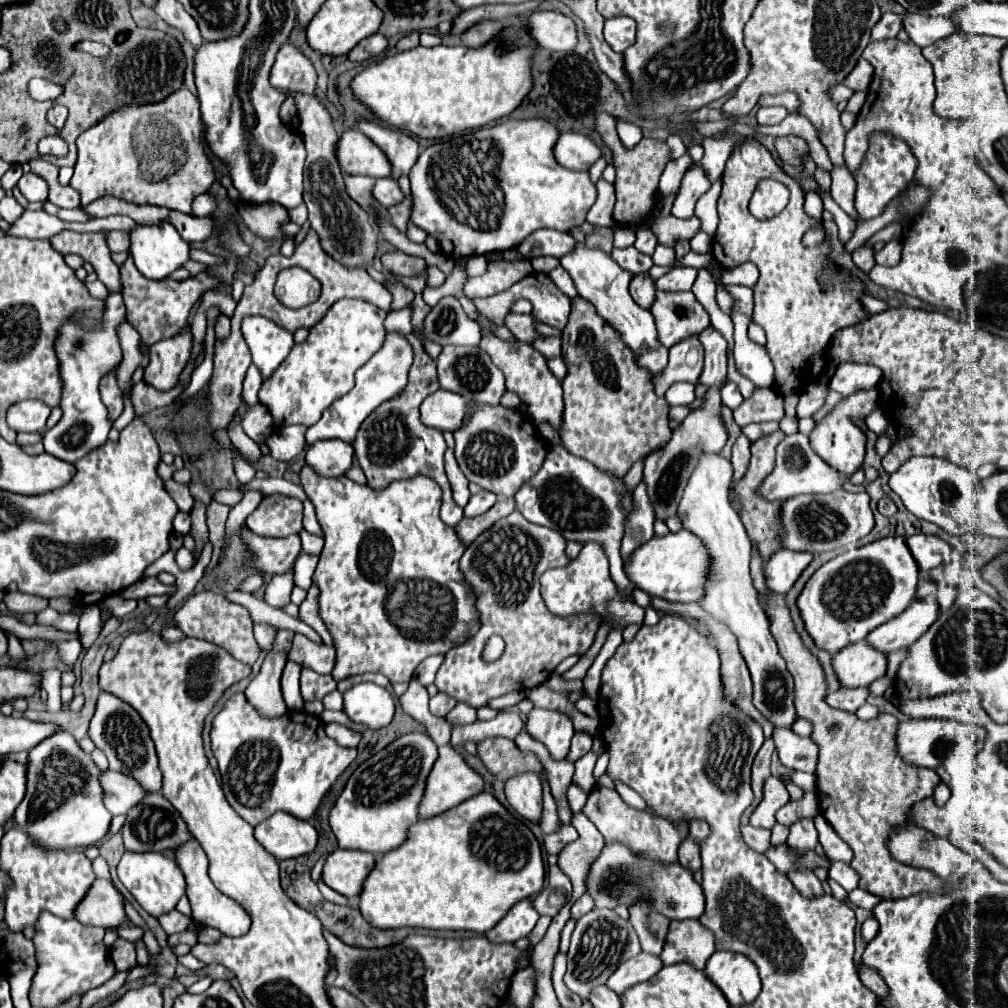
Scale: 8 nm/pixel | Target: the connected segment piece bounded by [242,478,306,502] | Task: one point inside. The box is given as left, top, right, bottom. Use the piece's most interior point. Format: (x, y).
(272, 485)

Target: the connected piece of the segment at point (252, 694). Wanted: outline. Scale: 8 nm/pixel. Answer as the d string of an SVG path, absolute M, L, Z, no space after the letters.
M276 630L272 650L266 654L260 672L252 678L248 688L244 690L250 704L254 704L264 716L282 716L286 712L286 704L280 692L280 676L286 664L286 656L292 644L294 632Z

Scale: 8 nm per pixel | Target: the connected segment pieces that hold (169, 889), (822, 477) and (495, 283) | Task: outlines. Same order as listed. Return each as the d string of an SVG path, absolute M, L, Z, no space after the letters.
M124 852L120 864L118 864L118 878L126 886L126 890L136 898L136 902L152 916L166 914L176 908L178 900L186 894L186 880L174 862L172 856L158 854L158 852L144 852L144 854L134 854L134 852Z
M796 432L792 436L786 436L778 444L776 466L762 480L756 494L766 498L768 502L780 502L780 500L788 500L788 498L800 496L800 494L828 494L828 492L838 490L842 486L842 482L844 482L844 478L838 472L834 472L834 468L824 464L824 460L818 458L816 452L812 452L812 448L808 444L808 436Z
M510 260L510 262L490 262L488 270L482 276L470 278L464 284L462 294L476 298L476 296L492 296L496 292L502 292L510 288L514 282L522 280L524 276L532 274L534 268L530 260Z

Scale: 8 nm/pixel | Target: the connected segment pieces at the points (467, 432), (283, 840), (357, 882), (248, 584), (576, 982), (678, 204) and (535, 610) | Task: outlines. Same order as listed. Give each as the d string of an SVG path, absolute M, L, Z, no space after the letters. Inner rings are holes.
M476 402L474 412L464 422L462 428L454 432L456 440L456 460L464 476L482 486L484 490L494 492L496 496L510 498L526 484L546 460L548 448L542 442L532 420L520 410L512 410L506 406L492 406Z
M276 812L254 830L256 840L276 860L288 860L314 850L318 836L308 820L298 820L286 812Z
M338 848L332 854L328 854L322 868L322 880L338 894L346 898L356 898L372 866L374 866L374 856L370 856L370 852Z
M255 574L247 578L240 586L239 590L242 592L249 592L263 599L266 584L264 583L261 574Z
M596 908L580 920L576 920L576 928L572 932L572 942L568 950L568 970L564 976L564 984L586 1000L594 986L606 984L610 974L614 974L622 962L626 962L630 956L636 956L638 952L642 950L630 922L620 918L610 908Z
M696 162L694 168L686 170L686 174L682 178L680 192L678 192L678 196L674 200L674 206L672 206L672 216L692 218L698 198L702 194L706 194L710 190L710 186L712 186L712 182L710 182L706 170L702 168L700 162Z
M518 510L498 520L468 546L462 556L462 572L466 572L466 580L474 584L478 610L482 612L482 628L466 644L446 652L446 660L436 674L440 692L480 708L494 696L540 686L564 658L588 652L598 624L594 624L594 620L582 620L582 616L560 620L548 612L540 596L540 576L550 568L570 562L564 548L566 540L562 540L558 532L528 522ZM492 634L504 638L506 650L500 660L486 664L480 654Z

